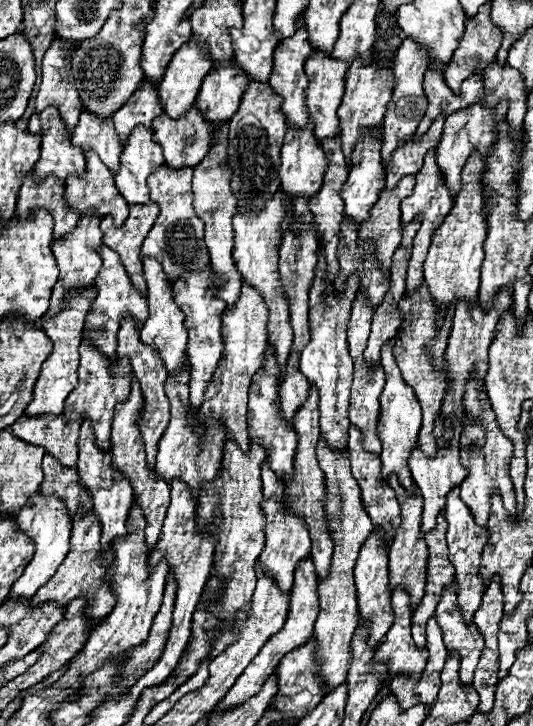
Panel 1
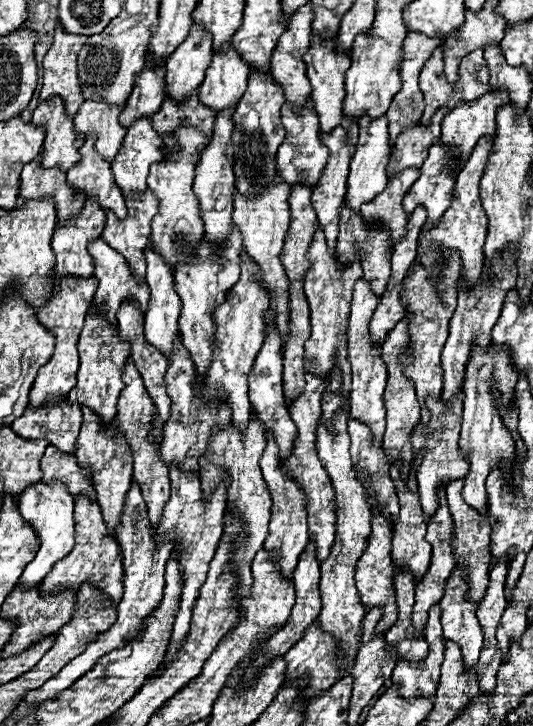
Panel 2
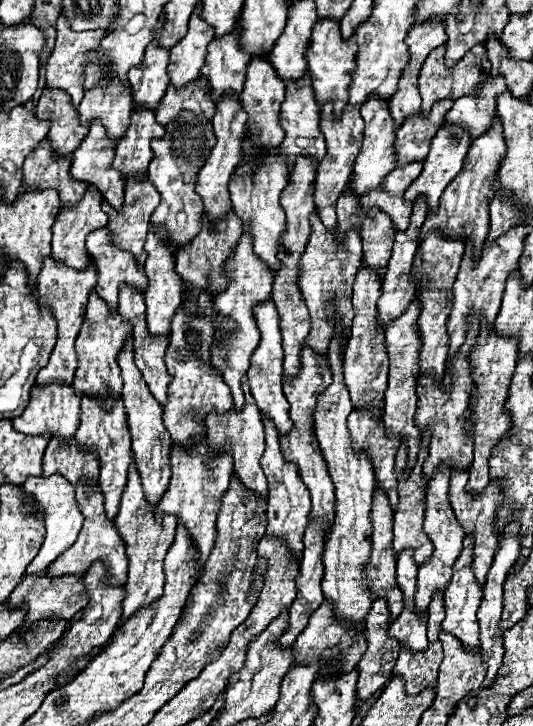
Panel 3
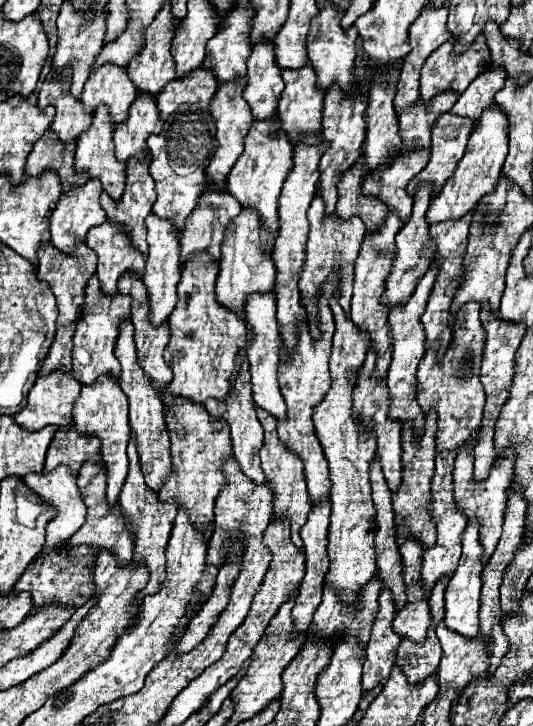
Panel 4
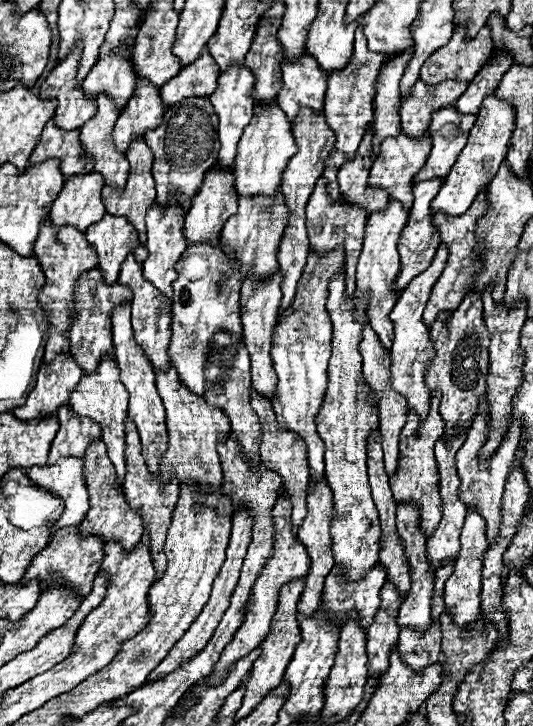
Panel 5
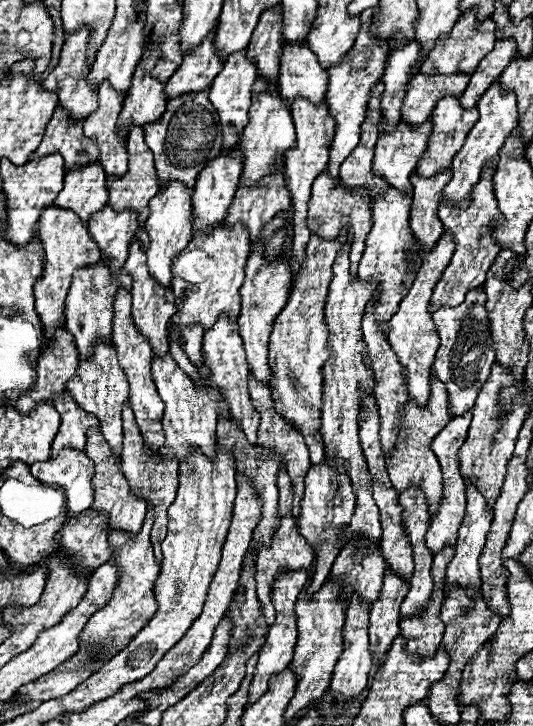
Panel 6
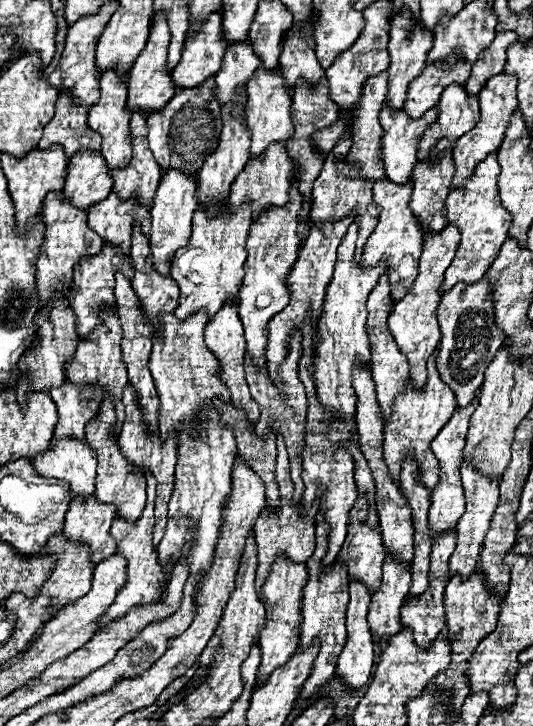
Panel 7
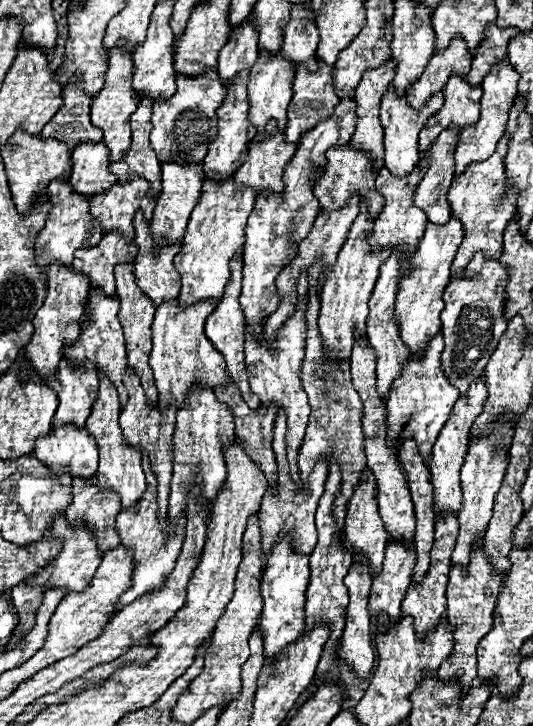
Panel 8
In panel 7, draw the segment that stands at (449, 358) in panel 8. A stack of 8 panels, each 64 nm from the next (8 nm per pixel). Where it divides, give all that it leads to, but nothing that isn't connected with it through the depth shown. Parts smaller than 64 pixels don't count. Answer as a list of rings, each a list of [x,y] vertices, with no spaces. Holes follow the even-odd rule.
[[[484,276],[476,284],[454,284],[448,292],[442,296],[442,306],[438,308],[438,322],[442,330],[440,340],[440,354],[436,358],[436,368],[446,384],[456,392],[458,406],[470,404],[474,392],[482,386],[484,372],[488,364],[492,362],[492,356],[502,346],[502,330],[496,324],[494,318],[494,306],[492,306],[492,288],[488,282],[488,276]]]

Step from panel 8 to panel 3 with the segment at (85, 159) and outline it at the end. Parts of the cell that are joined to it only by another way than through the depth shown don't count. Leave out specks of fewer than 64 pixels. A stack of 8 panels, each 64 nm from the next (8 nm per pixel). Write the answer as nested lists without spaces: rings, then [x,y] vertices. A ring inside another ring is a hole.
[[[88,186],[86,194],[80,198],[80,202],[72,208],[60,208],[58,216],[56,216],[56,222],[52,226],[52,256],[64,264],[68,264],[70,268],[86,268],[86,262],[88,262],[88,254],[86,254],[86,248],[84,248],[84,242],[86,242],[86,236],[96,230],[96,228],[102,228],[108,224],[108,216],[106,212],[100,210],[100,202],[102,202],[102,194],[98,192],[96,186]]]

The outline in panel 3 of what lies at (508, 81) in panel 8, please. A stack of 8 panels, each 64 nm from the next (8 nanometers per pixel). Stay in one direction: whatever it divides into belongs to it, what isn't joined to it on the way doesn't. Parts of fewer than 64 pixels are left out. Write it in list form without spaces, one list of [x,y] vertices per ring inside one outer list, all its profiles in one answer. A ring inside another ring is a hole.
[[[494,116],[488,132],[484,132],[472,140],[470,150],[464,158],[462,170],[452,180],[452,184],[448,184],[448,188],[444,190],[438,210],[428,212],[426,222],[422,224],[422,240],[424,240],[426,232],[430,232],[432,228],[440,228],[448,238],[456,238],[456,240],[460,238],[464,242],[472,240],[474,248],[476,248],[476,260],[480,258],[480,248],[488,236],[490,226],[487,200],[496,192],[496,180],[498,180],[496,172],[500,168],[504,152],[506,152],[506,142],[504,142],[502,122],[498,116]]]

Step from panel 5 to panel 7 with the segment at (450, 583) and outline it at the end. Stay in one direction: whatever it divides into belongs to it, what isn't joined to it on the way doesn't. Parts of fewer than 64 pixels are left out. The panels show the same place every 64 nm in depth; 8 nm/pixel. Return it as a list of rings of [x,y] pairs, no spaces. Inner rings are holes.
[[[462,464],[462,484],[464,484],[464,496],[466,496],[466,512],[458,520],[458,526],[456,526],[458,546],[456,546],[448,566],[450,566],[450,574],[460,574],[466,580],[478,564],[478,554],[482,552],[484,536],[488,532],[488,524],[496,510],[500,480],[492,480],[490,476],[484,476],[480,470],[474,470],[472,464]]]

